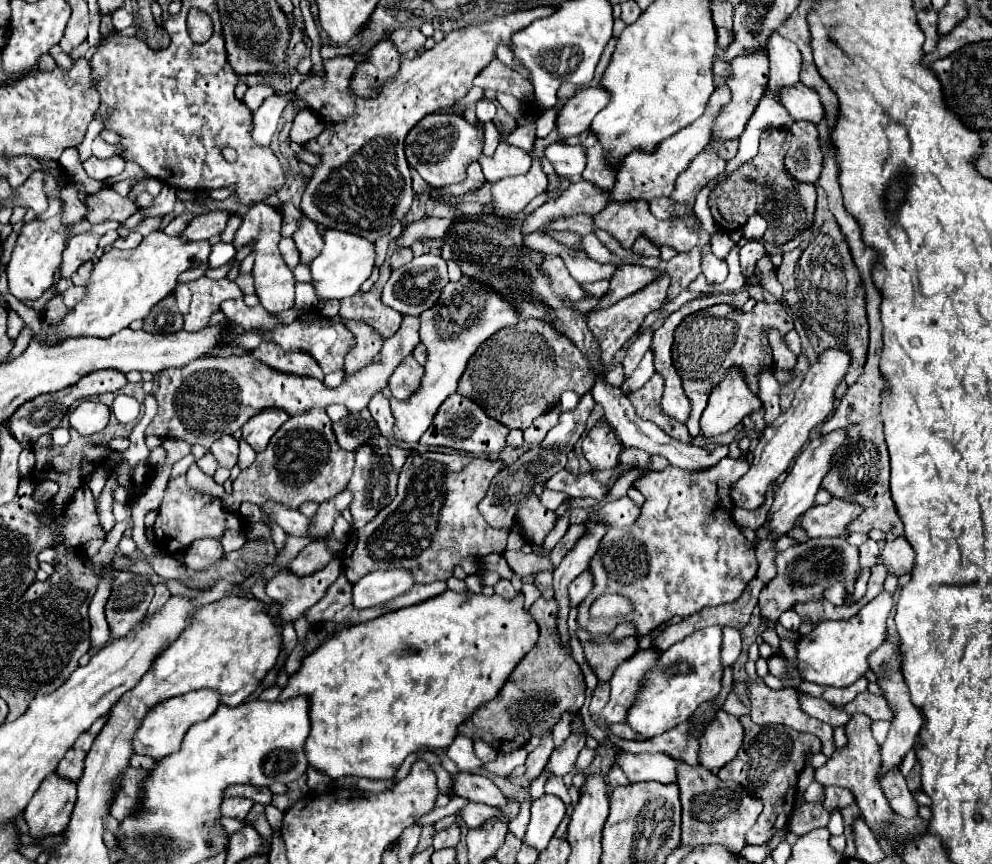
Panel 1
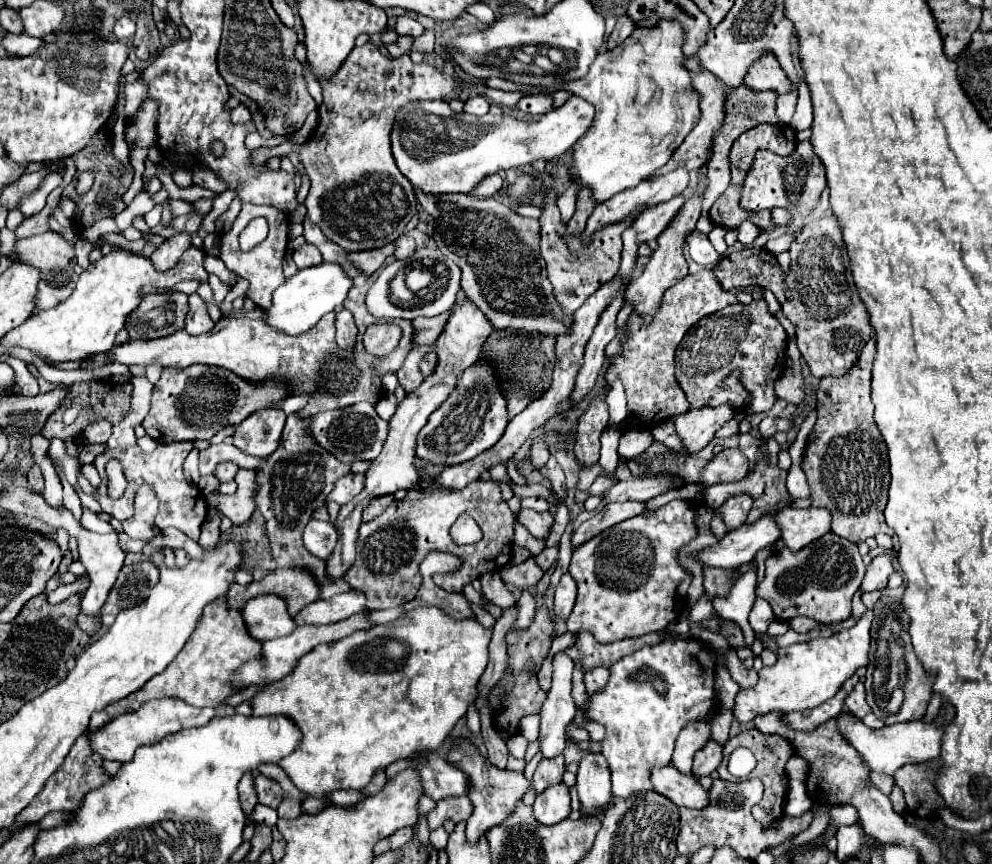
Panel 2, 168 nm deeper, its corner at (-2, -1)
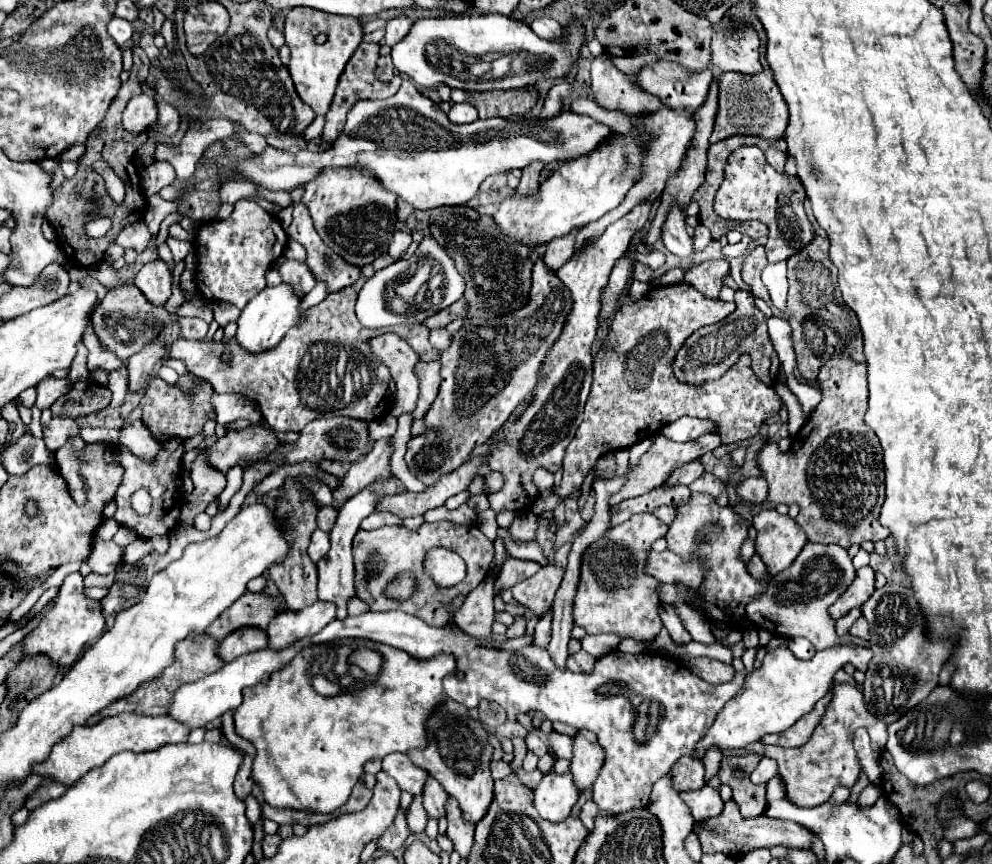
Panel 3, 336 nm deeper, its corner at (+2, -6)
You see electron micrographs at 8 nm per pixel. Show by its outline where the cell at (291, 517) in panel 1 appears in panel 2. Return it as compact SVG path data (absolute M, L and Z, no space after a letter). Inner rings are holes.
M311 518L303 530L303 542L311 554L315 554L321 560L327 560L337 544L337 530L331 522Z

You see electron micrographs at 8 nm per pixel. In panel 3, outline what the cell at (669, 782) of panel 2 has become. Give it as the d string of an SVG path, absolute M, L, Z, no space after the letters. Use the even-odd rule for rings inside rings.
M705 785L699 791L687 791L681 795L681 799L691 809L695 823L701 823L723 811L723 799L719 795L719 789L713 789L709 785Z

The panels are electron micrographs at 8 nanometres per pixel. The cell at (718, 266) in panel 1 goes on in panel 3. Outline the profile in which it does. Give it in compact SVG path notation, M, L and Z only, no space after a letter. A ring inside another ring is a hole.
M677 203L671 205L661 227L661 241L671 253L679 257L689 257L693 253L693 239L685 231L685 215L681 213L681 207Z

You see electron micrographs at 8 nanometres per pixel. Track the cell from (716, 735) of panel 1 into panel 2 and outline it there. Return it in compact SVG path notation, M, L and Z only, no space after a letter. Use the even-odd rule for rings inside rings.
M709 740L697 754L693 760L693 772L699 776L709 776L713 770L717 770L717 766L723 760L723 746L717 744L715 740Z

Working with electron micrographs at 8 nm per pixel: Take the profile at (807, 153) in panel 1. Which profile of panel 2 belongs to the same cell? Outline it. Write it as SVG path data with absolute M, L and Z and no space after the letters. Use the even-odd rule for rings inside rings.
M803 140L797 144L797 148L789 156L773 156L771 152L759 152L747 178L745 188L741 194L741 206L747 210L765 210L765 208L789 208L793 214L793 220L787 224L787 232L781 238L769 240L765 246L771 254L779 254L789 250L791 240L803 230L803 218L809 214L809 210L817 204L821 192L827 186L825 178L825 166L819 160L819 156L813 152L813 146L809 140Z

